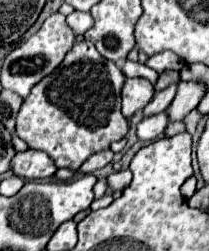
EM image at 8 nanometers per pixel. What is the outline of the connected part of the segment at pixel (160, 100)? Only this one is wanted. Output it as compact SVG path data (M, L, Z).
M168 86L166 90L156 92L156 94L154 94L154 98L144 106L144 110L142 110L142 112L144 112L144 116L154 116L154 114L164 112L164 110L170 106L170 102L172 102L174 92L176 92L176 86Z

